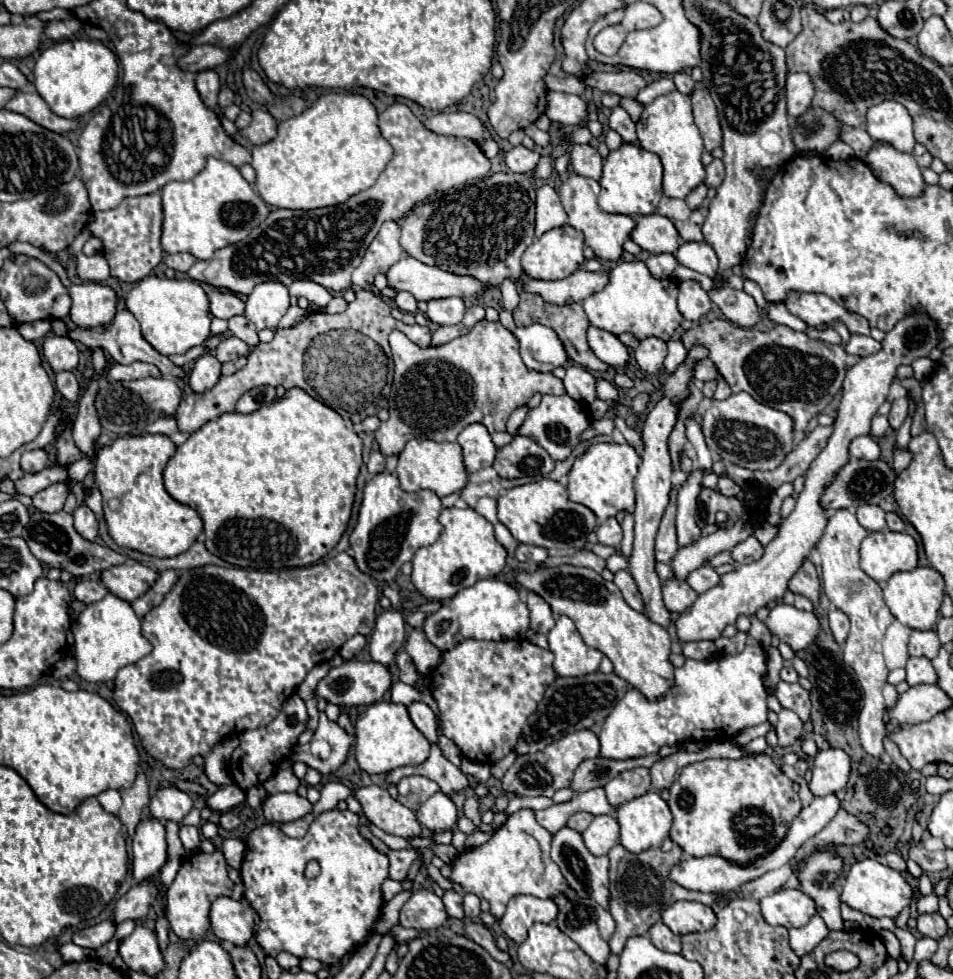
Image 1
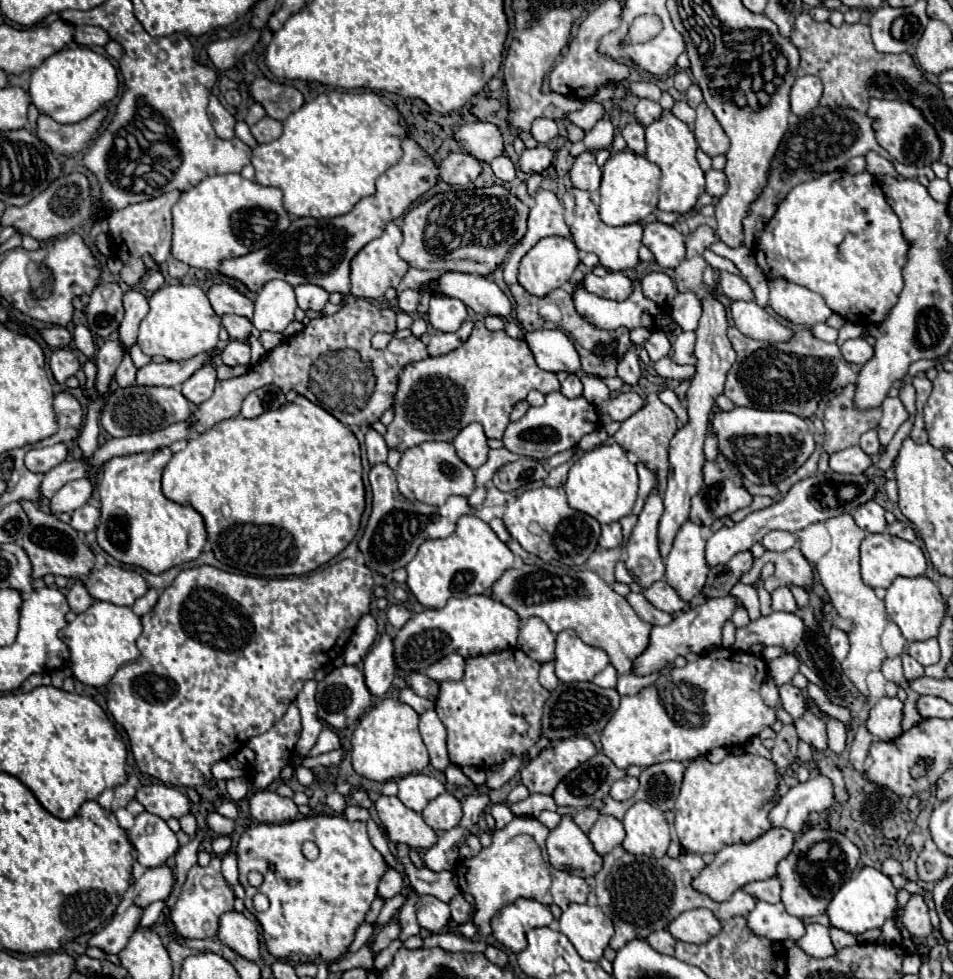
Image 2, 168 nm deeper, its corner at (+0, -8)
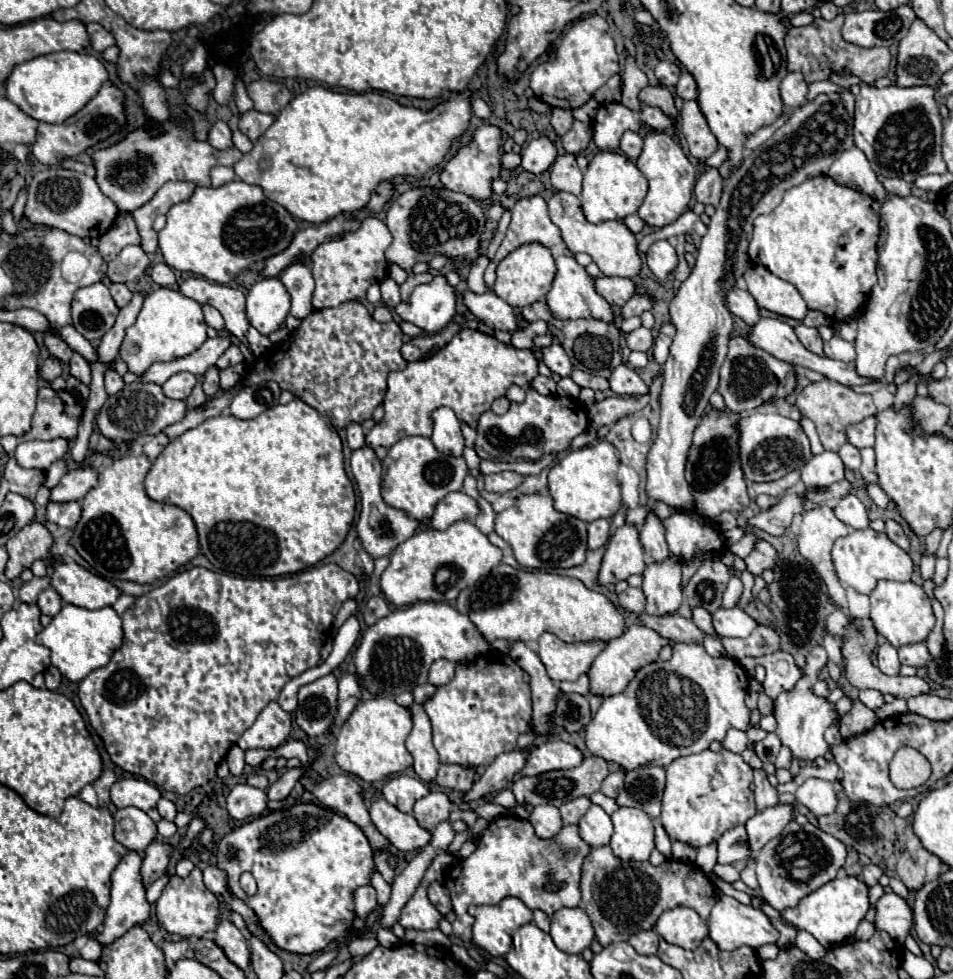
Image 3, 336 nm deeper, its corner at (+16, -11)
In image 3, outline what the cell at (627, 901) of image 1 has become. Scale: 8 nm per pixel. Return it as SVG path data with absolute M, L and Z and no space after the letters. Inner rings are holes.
M610 846L594 848L588 854L582 874L582 902L602 946L628 940L640 932L642 922L656 908L660 896L676 896L676 906L688 906L704 920L709 918L716 902L714 884L694 864L690 866L680 860L670 860L660 866L652 866L650 862L622 862L612 854Z

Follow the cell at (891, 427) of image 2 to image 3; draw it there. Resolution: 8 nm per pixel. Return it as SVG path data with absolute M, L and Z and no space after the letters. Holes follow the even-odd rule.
M870 416L862 422L850 424L846 428L846 438L852 446L856 448L866 448L866 446L874 446L874 428L876 428L876 418Z

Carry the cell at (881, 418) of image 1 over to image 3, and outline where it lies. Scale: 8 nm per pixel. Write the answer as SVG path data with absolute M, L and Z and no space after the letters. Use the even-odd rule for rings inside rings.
M848 442L842 444L840 450L838 450L838 456L840 456L840 460L844 462L846 468L850 468L850 470L858 470L860 468L860 450L854 448L852 444L848 444Z

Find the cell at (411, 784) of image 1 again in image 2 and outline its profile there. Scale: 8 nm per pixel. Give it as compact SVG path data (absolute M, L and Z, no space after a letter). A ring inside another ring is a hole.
M406 775L398 781L398 799L412 811L416 813L422 813L422 809L432 801L436 799L438 795L446 793L444 785L434 779L434 777L428 777L428 775Z

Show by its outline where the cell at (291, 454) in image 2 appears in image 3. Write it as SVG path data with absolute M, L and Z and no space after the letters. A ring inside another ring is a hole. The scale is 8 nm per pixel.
M304 400L272 406L252 420L222 414L204 420L162 450L144 484L152 500L170 502L194 518L202 554L218 570L244 578L284 576L314 566L344 542L356 514L356 494L342 462L342 440Z

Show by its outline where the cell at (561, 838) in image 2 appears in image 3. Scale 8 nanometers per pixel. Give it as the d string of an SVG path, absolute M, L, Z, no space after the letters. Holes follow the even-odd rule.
M552 804L534 806L534 810L528 816L528 822L534 826L534 830L540 838L554 838L562 828L560 812Z

